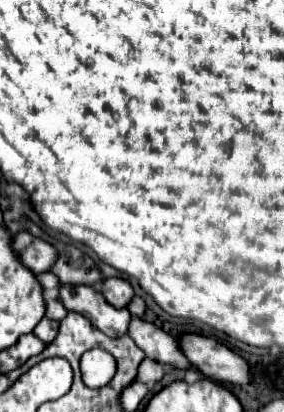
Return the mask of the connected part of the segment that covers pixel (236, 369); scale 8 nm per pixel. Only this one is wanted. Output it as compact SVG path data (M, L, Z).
M189 333L183 335L181 345L191 365L197 367L205 377L231 385L245 385L251 381L247 361L229 347L225 347L223 343L211 337Z

